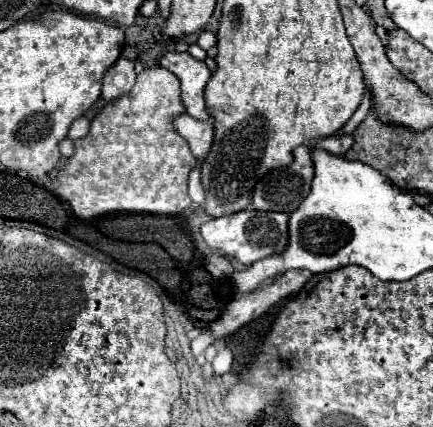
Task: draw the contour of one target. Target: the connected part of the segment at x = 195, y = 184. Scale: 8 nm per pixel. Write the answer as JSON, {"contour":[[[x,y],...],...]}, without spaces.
{"contour":[[[198,168],[190,174],[188,192],[190,192],[190,198],[192,198],[192,202],[196,206],[202,206],[202,202],[206,202],[206,192],[202,190],[202,176],[200,176],[200,170]]]}

